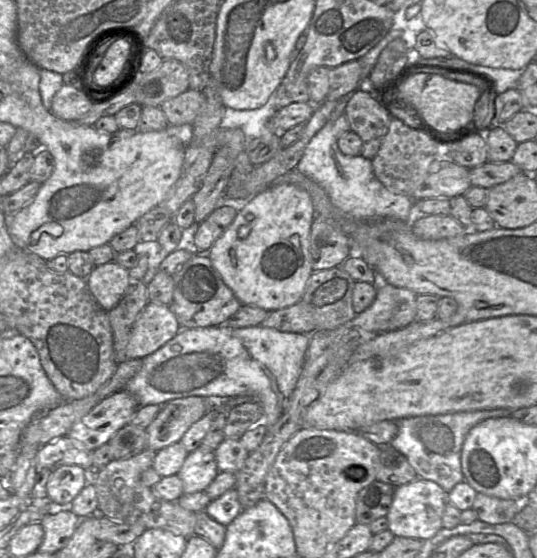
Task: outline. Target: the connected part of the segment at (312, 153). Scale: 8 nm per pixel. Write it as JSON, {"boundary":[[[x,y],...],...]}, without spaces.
{"boundary":[[[348,97],[337,100],[337,106],[330,119],[311,139],[296,169],[319,184],[328,194],[332,203],[356,221],[371,221],[394,218],[411,223],[414,217],[414,200],[407,195],[389,191],[375,176],[372,161],[361,155],[344,155],[333,134],[336,119],[345,113]]]}

